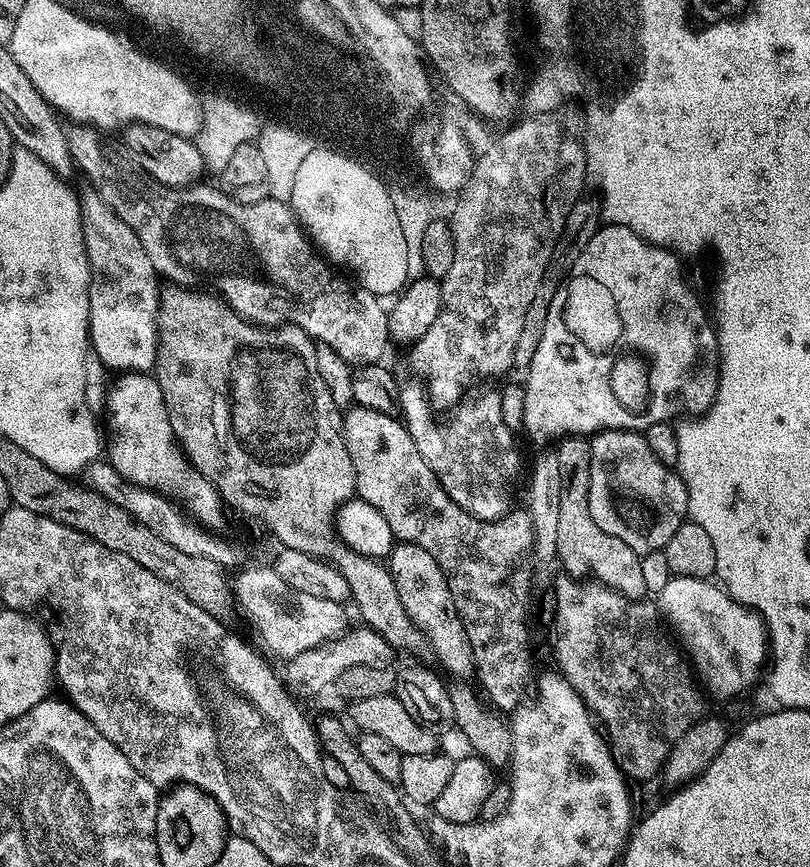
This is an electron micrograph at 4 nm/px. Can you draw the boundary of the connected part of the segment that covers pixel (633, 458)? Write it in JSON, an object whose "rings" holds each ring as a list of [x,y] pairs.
{"rings":[[[601,430],[591,437],[588,453],[590,518],[594,518],[606,534],[622,538],[622,542],[641,557],[663,550],[666,542],[674,538],[674,530],[689,519],[688,491],[679,471],[658,462],[654,450],[646,446],[643,435],[636,430]]]}

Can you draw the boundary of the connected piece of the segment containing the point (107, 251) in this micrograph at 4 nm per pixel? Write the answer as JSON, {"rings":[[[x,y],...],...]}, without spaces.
{"rings":[[[79,179],[76,185],[77,199],[80,201],[80,217],[83,222],[83,244],[86,246],[88,264],[91,266],[91,281],[88,283],[88,335],[93,353],[108,368],[126,374],[146,374],[156,365],[157,342],[159,340],[160,277],[151,268],[132,268],[136,236],[122,232],[124,222],[116,222],[113,212],[104,212],[109,207],[102,202],[93,184]]]}

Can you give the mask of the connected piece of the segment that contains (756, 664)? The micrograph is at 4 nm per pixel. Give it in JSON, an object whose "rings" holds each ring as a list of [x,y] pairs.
{"rings":[[[673,576],[670,582],[666,582],[666,590],[658,593],[658,608],[666,617],[667,623],[669,620],[676,627],[675,635],[683,651],[690,657],[690,663],[699,683],[709,693],[712,691],[716,696],[732,696],[735,692],[746,691],[756,679],[758,681],[761,679],[766,658],[767,632],[764,629],[764,622],[751,609],[733,600],[719,583],[711,579],[699,580]]]}

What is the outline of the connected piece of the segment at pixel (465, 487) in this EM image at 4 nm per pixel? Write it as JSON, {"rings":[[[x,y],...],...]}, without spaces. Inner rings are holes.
{"rings":[[[403,384],[398,388],[398,408],[418,454],[426,462],[446,494],[462,510],[480,520],[501,520],[513,507],[512,491],[520,476],[517,437],[502,418],[499,391],[465,395],[451,405],[445,420],[436,420],[425,385]]]}

